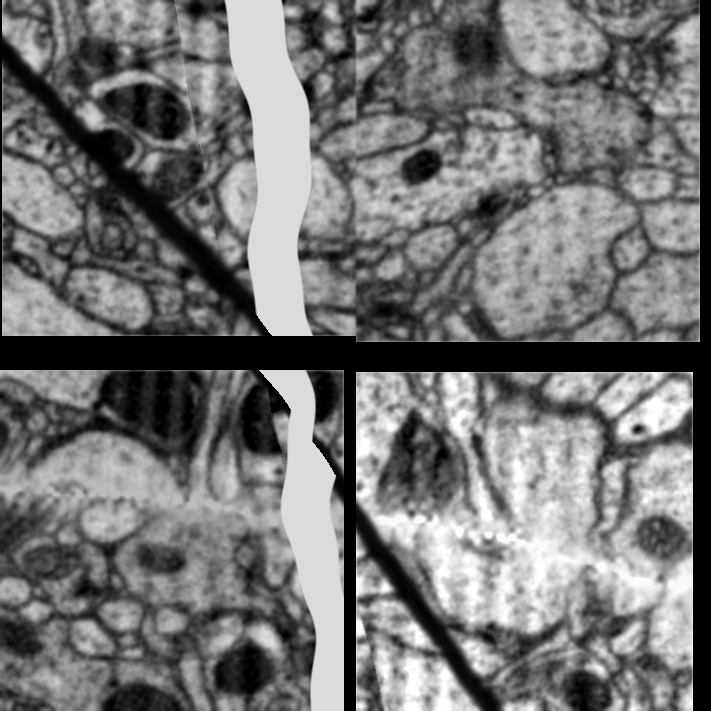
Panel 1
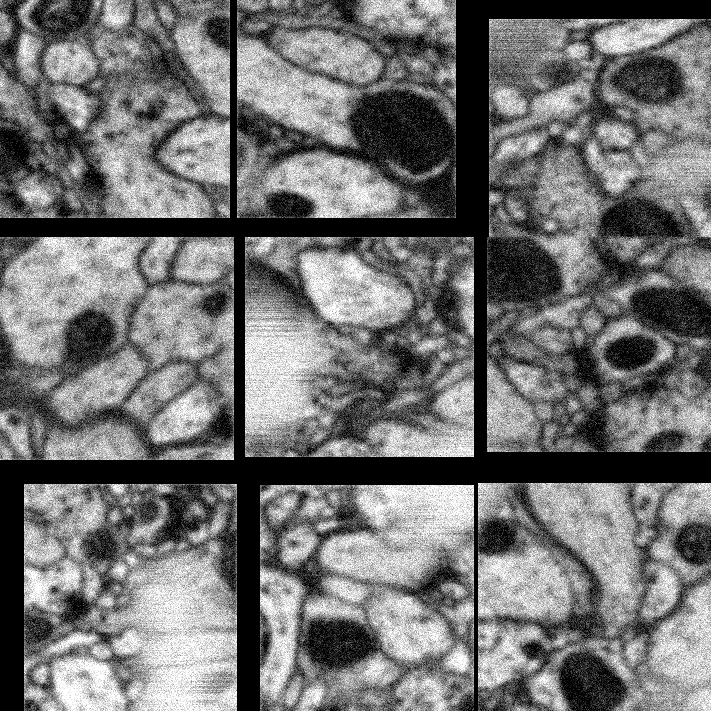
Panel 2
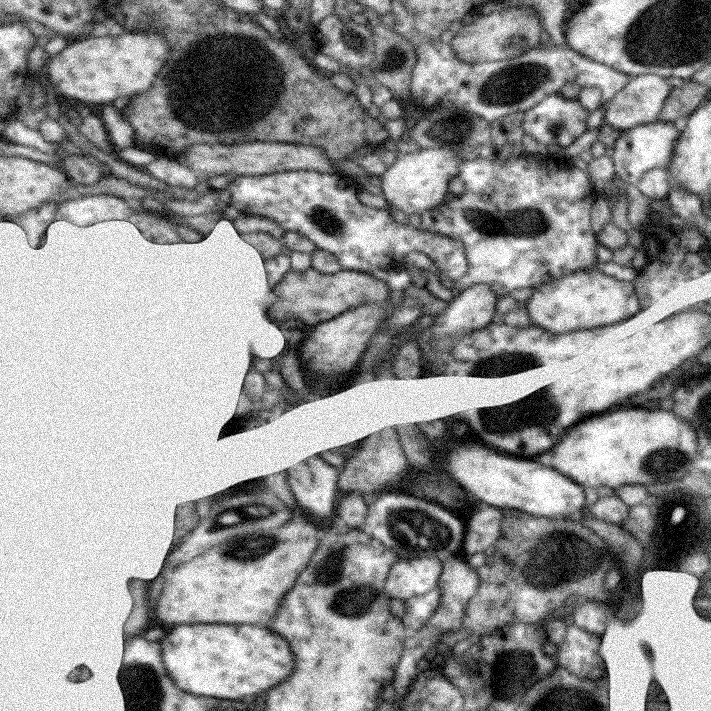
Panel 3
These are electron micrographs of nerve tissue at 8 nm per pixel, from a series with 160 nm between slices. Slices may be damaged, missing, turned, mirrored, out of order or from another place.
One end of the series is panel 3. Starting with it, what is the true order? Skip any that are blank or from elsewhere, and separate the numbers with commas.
3, 2, 1

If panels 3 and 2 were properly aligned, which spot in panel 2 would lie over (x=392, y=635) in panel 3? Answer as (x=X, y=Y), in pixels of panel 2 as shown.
(x=82, y=122)

